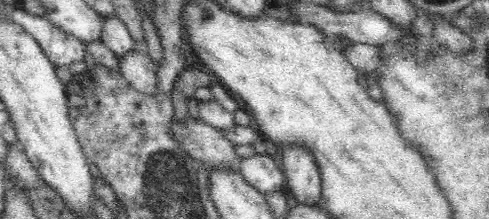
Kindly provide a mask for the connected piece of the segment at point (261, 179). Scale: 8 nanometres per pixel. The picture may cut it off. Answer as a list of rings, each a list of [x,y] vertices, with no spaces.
[[[266,153],[243,158],[240,168],[246,182],[262,194],[284,190],[284,173]]]

